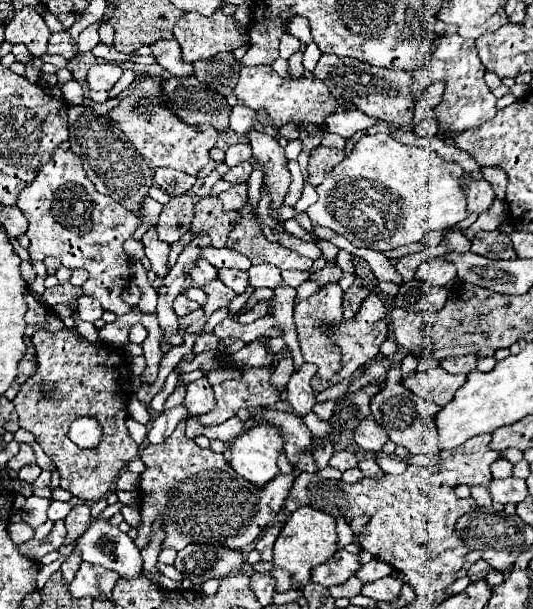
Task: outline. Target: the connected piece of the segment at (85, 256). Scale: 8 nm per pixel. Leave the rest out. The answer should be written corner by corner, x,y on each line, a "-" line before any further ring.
56,149
34,181
22,189
16,205
28,219
26,235
30,239
28,253
32,259
42,261
54,255
68,269
84,267
90,273
88,281
82,285
84,295
98,299
106,311
114,311
116,315
124,315
132,309
120,297
122,289
130,283
130,261
122,243
132,237
138,219
132,211
122,207
122,203
94,189
76,153

